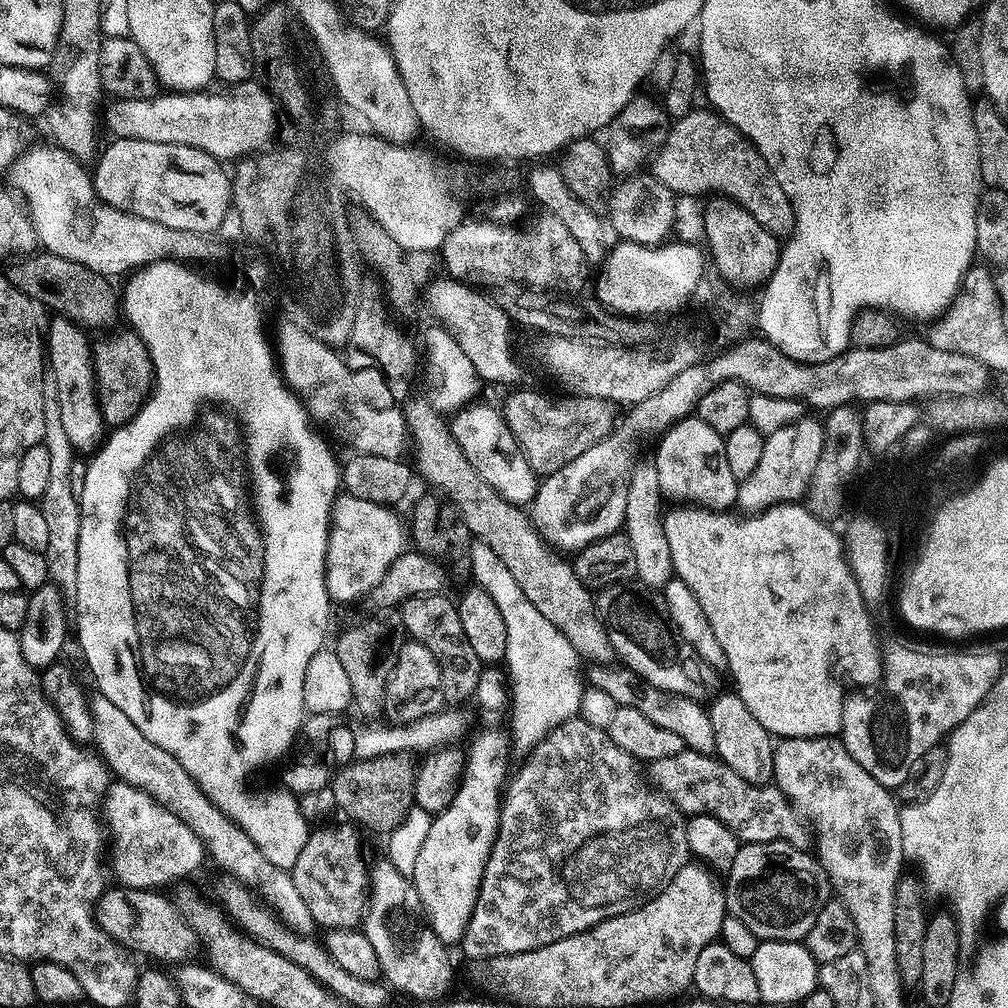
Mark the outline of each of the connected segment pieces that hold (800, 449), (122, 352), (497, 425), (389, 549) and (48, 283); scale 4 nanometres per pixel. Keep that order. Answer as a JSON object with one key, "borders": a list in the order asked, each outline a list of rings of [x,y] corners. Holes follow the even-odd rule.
{"borders":[[[[805,414],[799,420],[765,435],[762,458],[758,461],[754,474],[739,481],[736,504],[744,507],[745,513],[762,512],[776,504],[791,504],[807,493],[814,468],[821,457],[824,434],[823,423],[819,419],[816,421],[811,415]]],[[[112,332],[91,341],[92,377],[96,380],[96,402],[105,425],[129,424],[144,403],[152,383],[152,360],[135,332]]],[[[476,402],[459,409],[448,424],[448,433],[463,453],[472,468],[472,472],[478,474],[482,482],[495,490],[500,497],[506,498],[508,502],[516,507],[531,505],[536,496],[539,484],[537,475],[531,467],[525,463],[523,457],[517,453],[510,454],[514,448],[506,440],[512,438],[504,416],[496,407],[486,406]],[[506,439],[506,440],[505,440]]],[[[344,494],[339,497],[332,513],[332,527],[326,554],[326,586],[333,601],[356,600],[368,591],[379,589],[384,575],[406,551],[406,524],[399,520],[391,507],[359,501]]],[[[37,251],[35,254],[29,254],[23,258],[16,258],[7,265],[8,269],[3,269],[2,275],[8,279],[10,286],[22,290],[37,305],[45,304],[51,311],[58,316],[65,316],[73,324],[79,324],[85,329],[100,328],[103,324],[111,322],[115,316],[118,316],[118,296],[112,293],[109,277],[99,276],[94,270],[82,266],[78,262],[70,262],[70,258],[62,258],[53,252]]]]}

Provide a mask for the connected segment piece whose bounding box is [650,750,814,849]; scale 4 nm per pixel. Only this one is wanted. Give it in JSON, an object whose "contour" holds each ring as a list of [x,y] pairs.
{"contour":[[[685,750],[677,756],[652,762],[650,778],[661,792],[674,801],[685,817],[718,818],[718,822],[725,824],[745,844],[781,840],[790,842],[796,848],[807,849],[813,843],[813,833],[782,789],[771,783],[746,781],[715,755]]]}

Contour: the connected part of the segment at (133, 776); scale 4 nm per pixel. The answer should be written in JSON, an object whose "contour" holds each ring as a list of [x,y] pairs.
{"contour":[[[99,694],[91,697],[92,717],[94,718],[94,741],[95,751],[99,753],[105,762],[109,772],[117,781],[136,787],[140,791],[152,796],[168,811],[182,820],[198,836],[204,844],[205,851],[221,869],[223,875],[232,876],[241,880],[251,892],[255,892],[290,930],[301,934],[308,934],[313,931],[314,923],[311,918],[309,907],[302,902],[297,887],[294,886],[294,878],[291,871],[274,866],[254,842],[250,842],[250,834],[239,828],[226,813],[218,810],[214,802],[210,802],[208,795],[202,791],[182,770],[178,758],[162,746],[154,746],[110,698]]]}

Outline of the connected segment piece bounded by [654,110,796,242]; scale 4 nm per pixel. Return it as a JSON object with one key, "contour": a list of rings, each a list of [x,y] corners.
{"contour":[[[706,110],[693,111],[690,118],[675,121],[654,156],[656,179],[681,197],[698,196],[702,192],[722,195],[742,206],[772,239],[787,241],[796,230],[796,219],[786,194],[782,194],[756,149],[735,131],[724,126],[716,128],[716,124],[717,119]]]}

